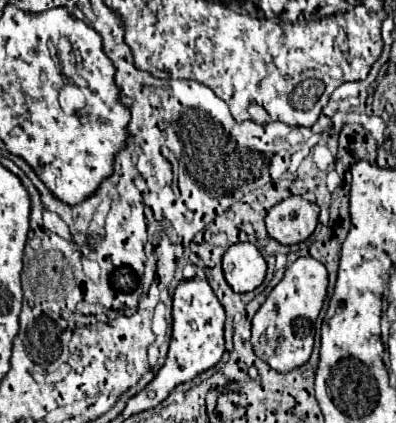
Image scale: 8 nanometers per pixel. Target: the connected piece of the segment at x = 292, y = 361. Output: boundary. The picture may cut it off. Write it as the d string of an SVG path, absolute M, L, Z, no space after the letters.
M298 258L286 268L284 278L268 294L252 318L252 346L254 354L268 362L278 372L290 372L308 362L314 346L314 324L318 320L322 302L326 298L328 272L322 262L314 258Z

